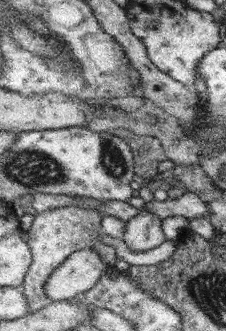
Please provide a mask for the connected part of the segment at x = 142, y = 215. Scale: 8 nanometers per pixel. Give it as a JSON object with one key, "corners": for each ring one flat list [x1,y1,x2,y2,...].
{"corners":[[140,211,127,221,124,241,130,250,136,252,158,248,166,241,166,236,162,232,162,219,156,216,156,213]]}

